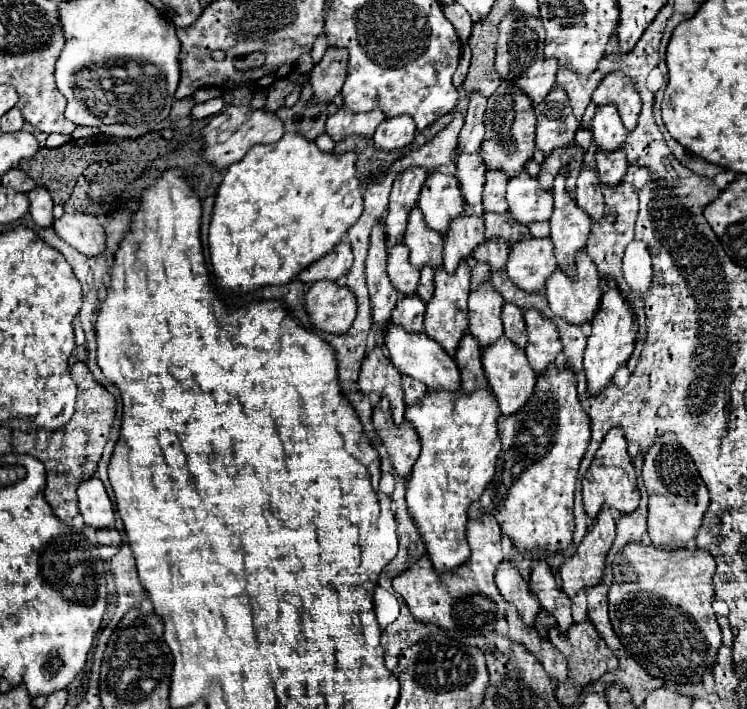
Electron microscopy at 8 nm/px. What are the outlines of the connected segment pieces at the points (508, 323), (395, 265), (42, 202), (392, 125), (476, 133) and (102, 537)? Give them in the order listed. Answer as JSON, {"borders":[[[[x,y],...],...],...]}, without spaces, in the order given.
{"borders":[[[[506,302],[502,310],[502,322],[504,322],[504,334],[520,348],[526,346],[528,336],[526,336],[526,324],[524,324],[524,314],[516,304]]],[[[396,244],[388,250],[388,276],[402,296],[412,296],[416,292],[420,270],[410,264],[410,250],[406,244]]],[[[36,186],[28,192],[28,200],[30,200],[30,214],[32,214],[32,220],[38,224],[38,226],[52,226],[52,198],[48,194],[46,188],[42,186]]],[[[402,114],[402,116],[394,116],[394,118],[386,118],[382,120],[382,124],[376,128],[374,134],[374,144],[386,152],[390,150],[398,150],[404,148],[408,144],[412,144],[414,140],[414,132],[416,132],[416,124],[410,116]]],[[[480,92],[470,94],[470,102],[466,110],[466,124],[460,132],[460,142],[458,142],[458,148],[462,148],[462,152],[476,152],[482,144],[486,100],[488,98],[482,96]]],[[[102,528],[98,530],[98,544],[110,544],[110,546],[120,546],[122,536],[116,528]]]]}

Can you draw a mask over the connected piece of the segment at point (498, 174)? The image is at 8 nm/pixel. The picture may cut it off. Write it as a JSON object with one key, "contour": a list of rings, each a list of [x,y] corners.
{"contour":[[[488,170],[486,172],[486,184],[484,184],[484,210],[492,210],[498,214],[508,212],[506,204],[506,184],[508,176],[502,170]]]}

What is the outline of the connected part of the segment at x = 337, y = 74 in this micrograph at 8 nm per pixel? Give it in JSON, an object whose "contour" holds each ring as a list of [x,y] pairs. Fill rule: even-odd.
{"contour":[[[328,48],[324,58],[310,72],[310,84],[314,88],[316,102],[330,102],[340,94],[346,80],[346,62],[348,52],[344,48]]]}

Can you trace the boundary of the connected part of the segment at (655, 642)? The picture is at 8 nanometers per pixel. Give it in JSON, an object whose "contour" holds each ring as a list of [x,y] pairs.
{"contour":[[[642,542],[626,544],[612,560],[614,582],[608,592],[610,600],[610,620],[614,632],[618,634],[624,648],[634,656],[642,668],[650,668],[650,676],[658,676],[662,680],[662,688],[670,688],[674,684],[686,682],[700,682],[704,672],[710,672],[714,666],[714,656],[720,648],[720,628],[712,610],[714,590],[712,590],[712,576],[716,572],[716,562],[708,550],[694,548],[656,548],[644,546]]]}

